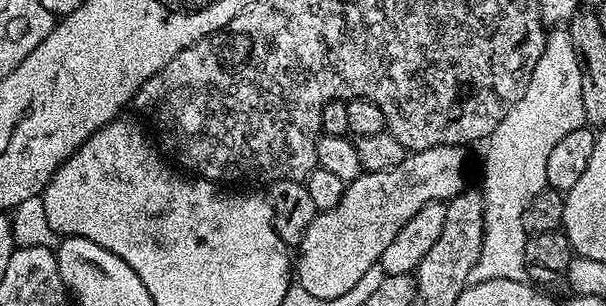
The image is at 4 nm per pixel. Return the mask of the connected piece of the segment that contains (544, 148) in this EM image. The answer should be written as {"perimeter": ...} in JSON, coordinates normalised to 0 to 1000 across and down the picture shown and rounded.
{"perimeter":[[[917,111],[911,121],[909,114],[899,134],[891,193],[884,199],[873,301],[856,330],[853,350],[847,350],[828,386],[827,405],[802,458],[804,477],[809,480],[799,497],[799,588],[795,595],[799,771],[794,837],[782,869],[784,892],[802,889],[804,905],[838,912],[843,922],[865,922],[870,912],[873,850],[866,833],[866,801],[871,794],[875,765],[865,742],[865,683],[883,644],[903,618],[904,523],[917,471],[934,451],[941,431],[959,422],[965,399],[959,216],[950,167],[944,160],[942,134],[931,134],[927,150],[926,118]]]}

